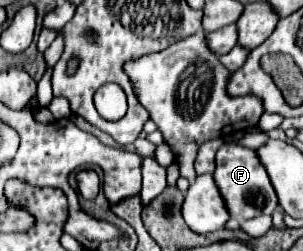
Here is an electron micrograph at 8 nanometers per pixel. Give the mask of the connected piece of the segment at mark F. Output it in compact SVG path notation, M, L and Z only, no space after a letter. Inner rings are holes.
M222 144L216 154L216 172L214 172L216 186L228 206L232 218L248 220L258 214L272 214L278 208L278 198L268 178L268 172L260 164L256 150L250 150L240 144Z

